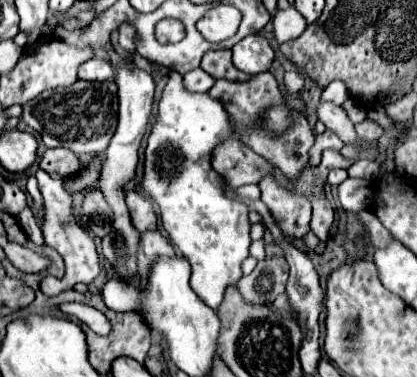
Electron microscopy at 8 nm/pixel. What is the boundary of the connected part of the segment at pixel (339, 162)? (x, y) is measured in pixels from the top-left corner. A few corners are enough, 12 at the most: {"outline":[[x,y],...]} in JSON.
{"outline":[[324,150],[316,168],[318,184],[326,184],[332,168],[350,168],[354,160],[338,150]]}

